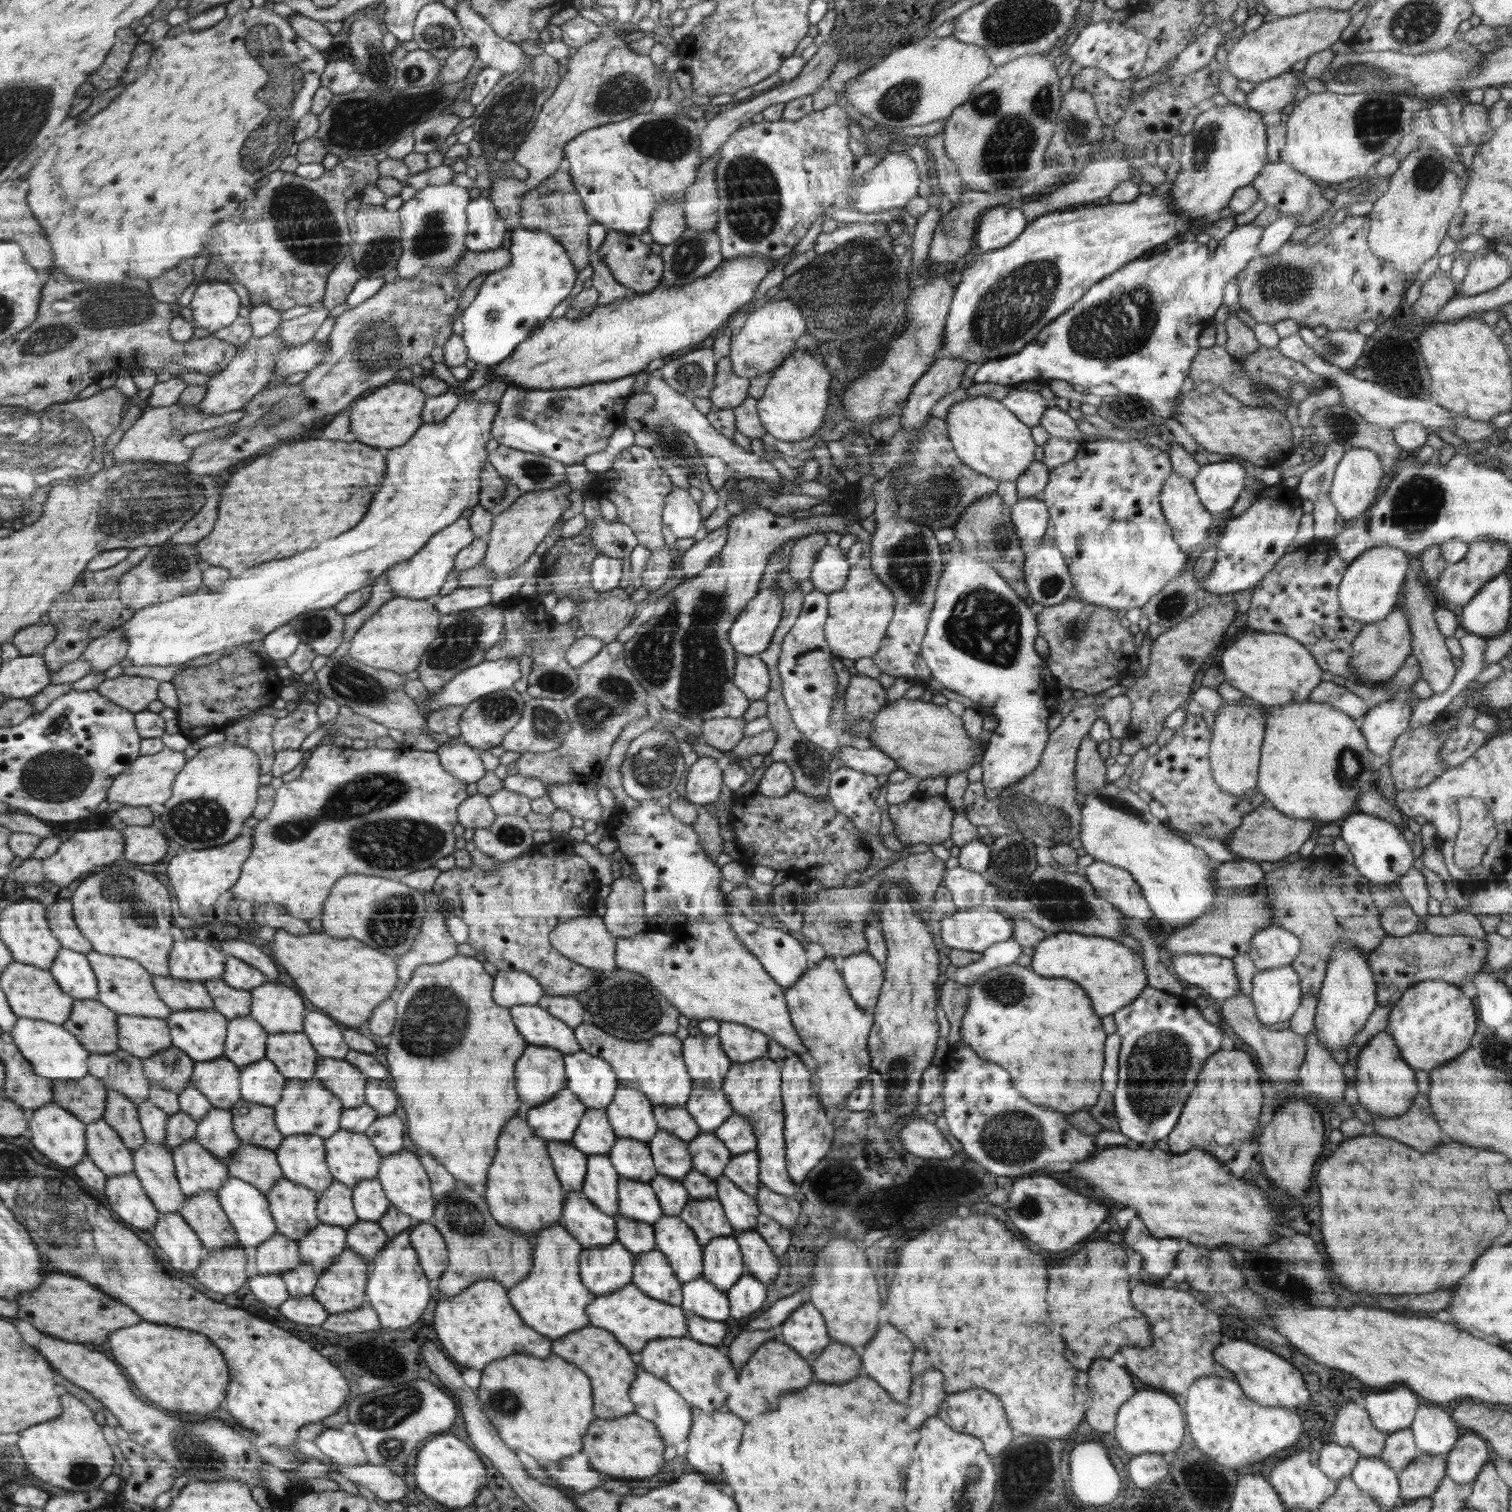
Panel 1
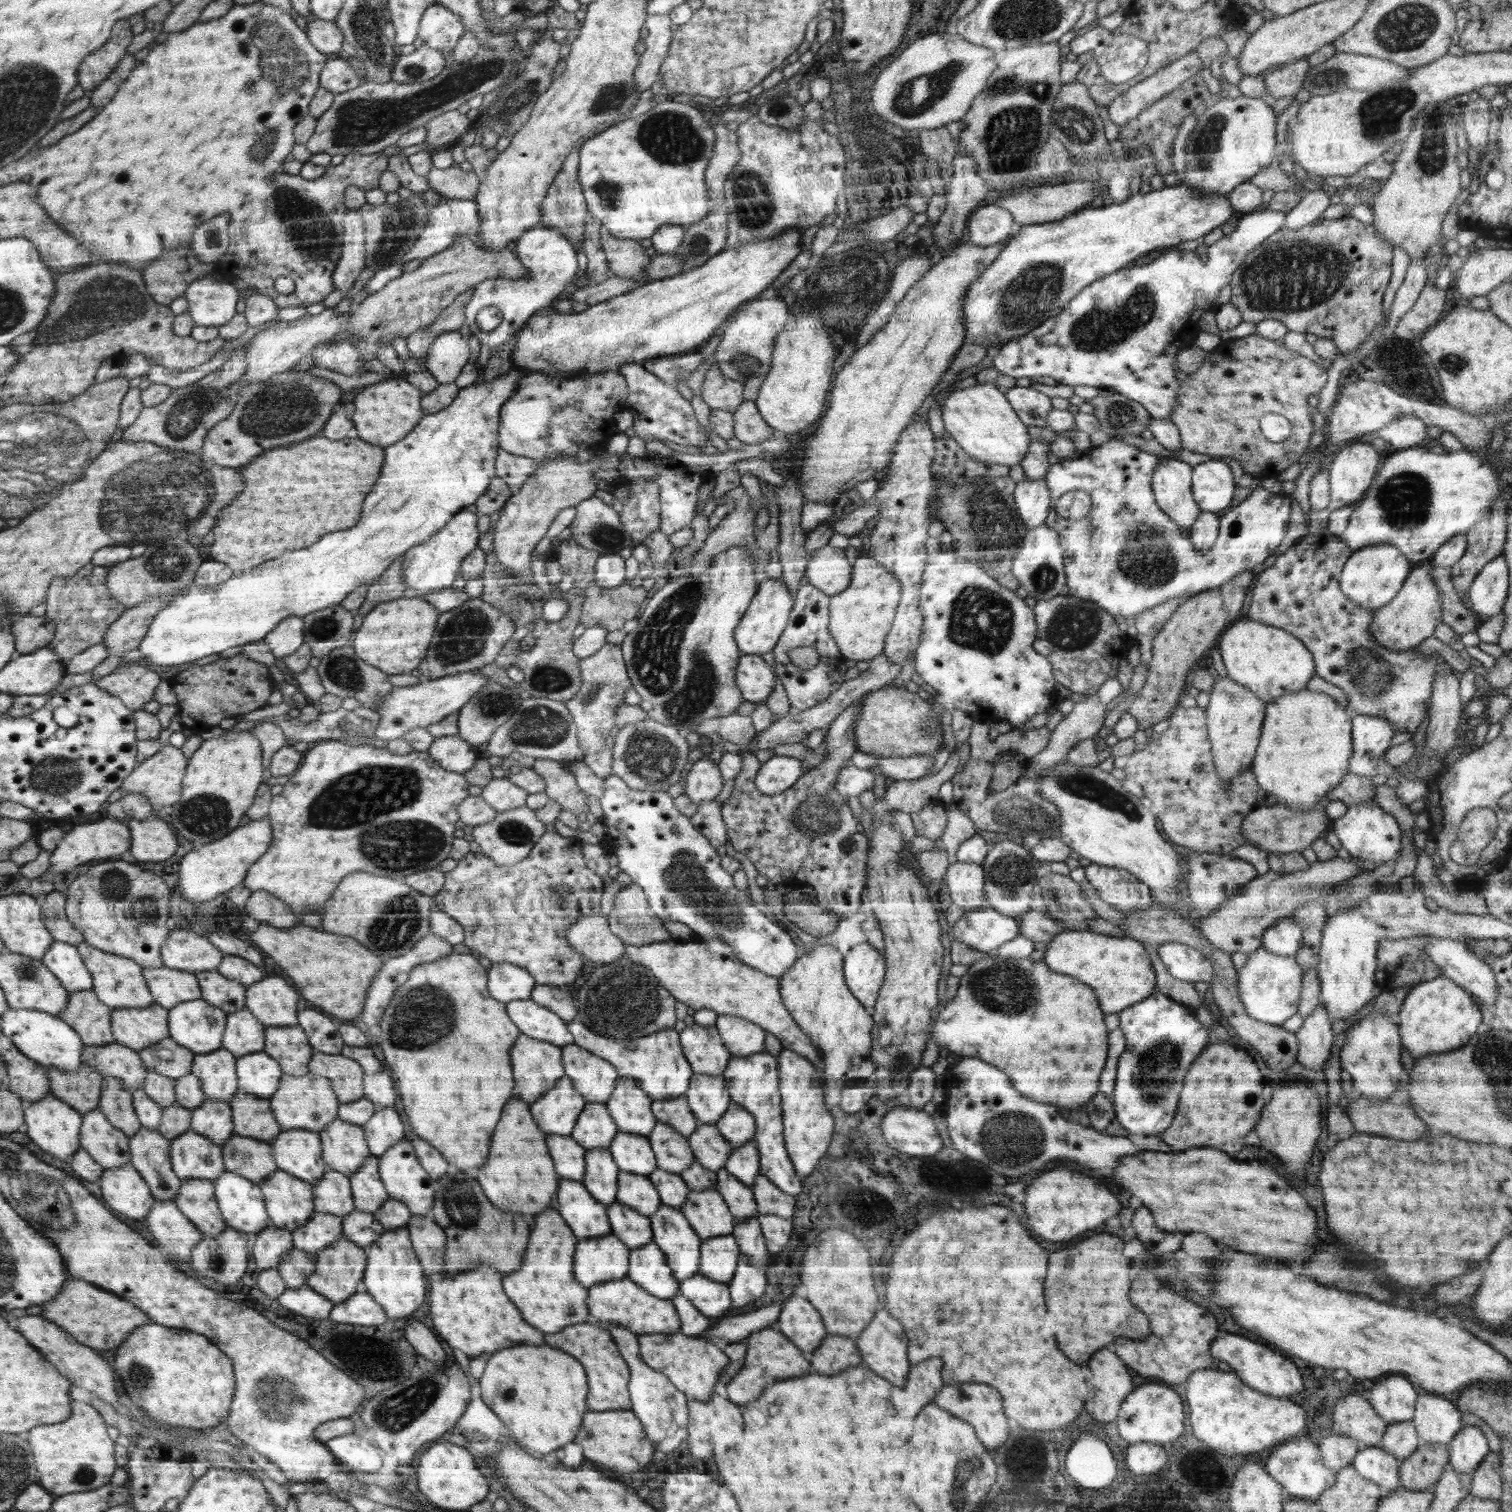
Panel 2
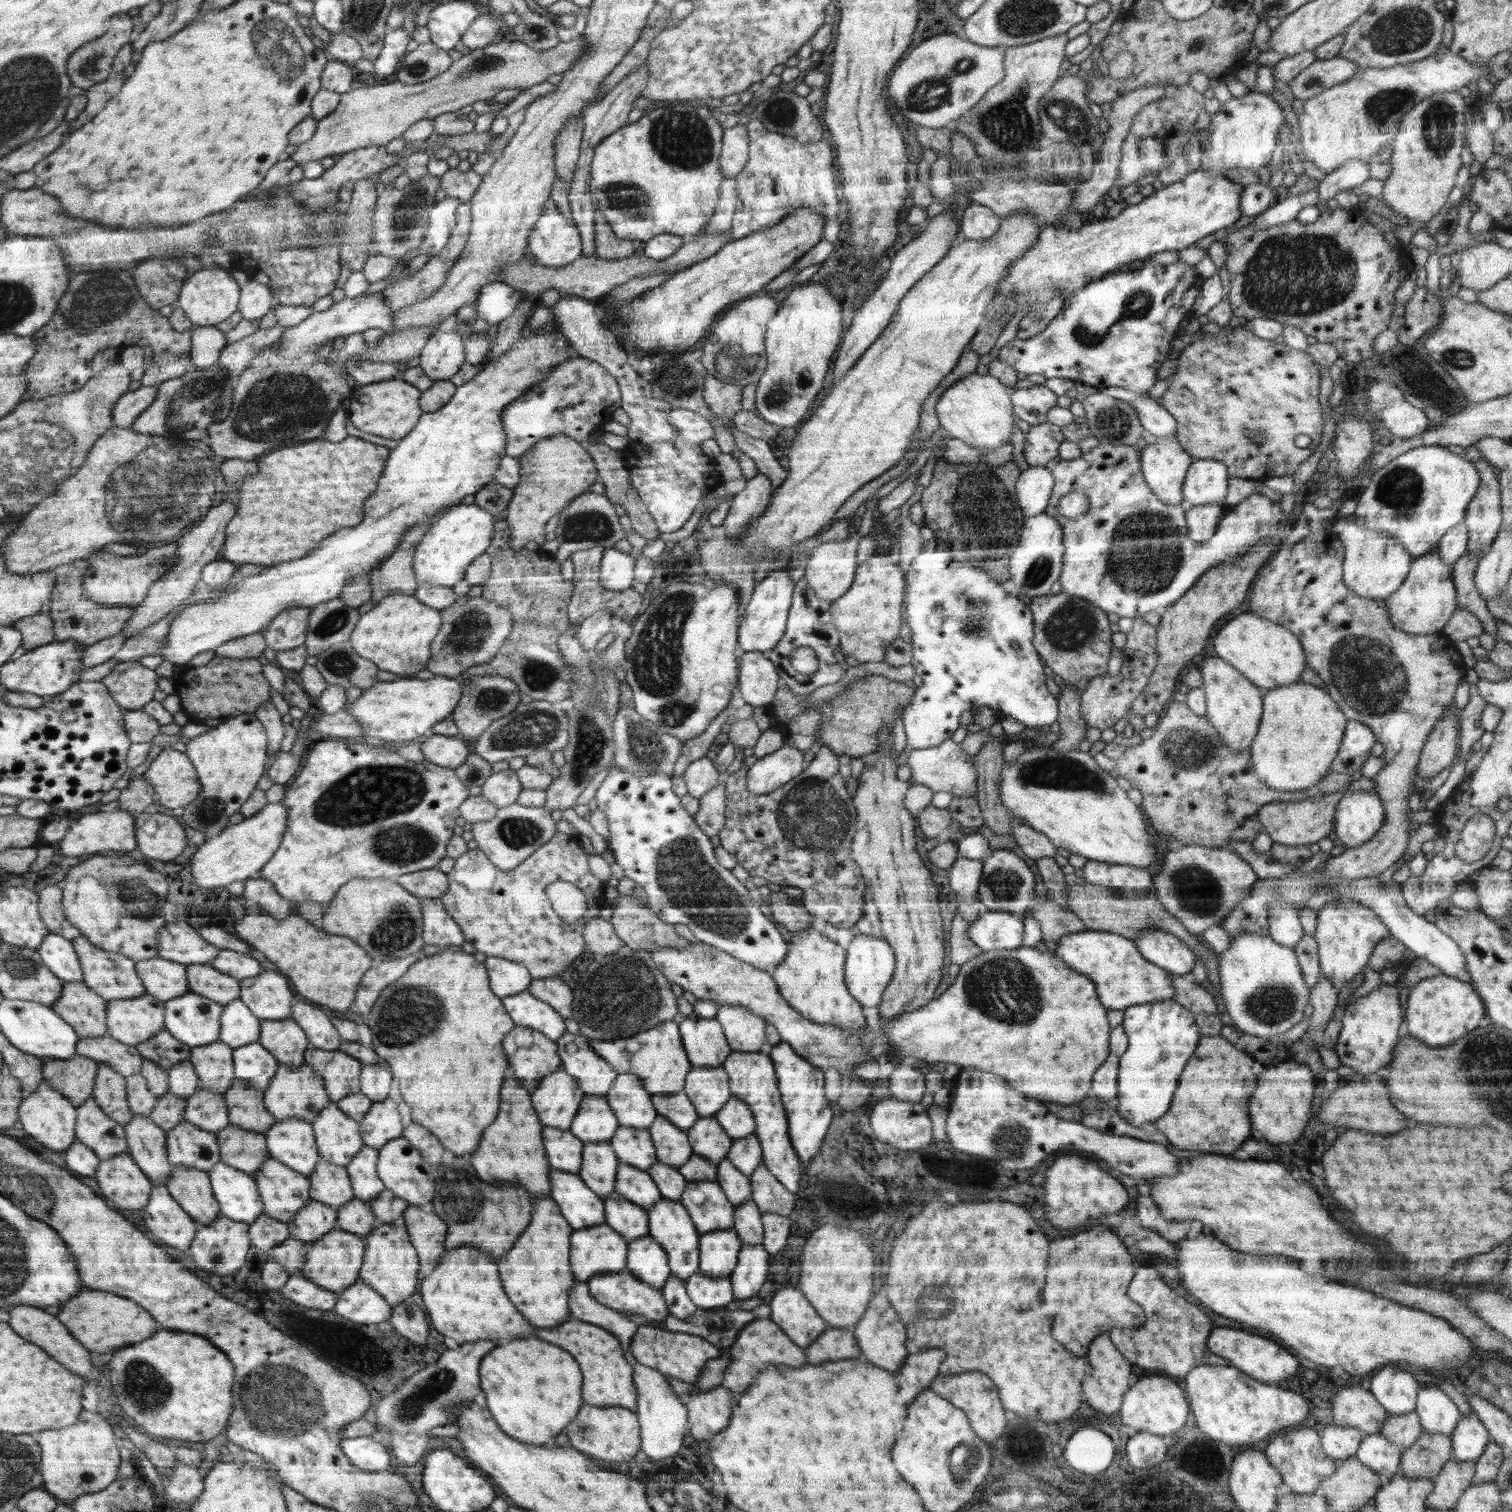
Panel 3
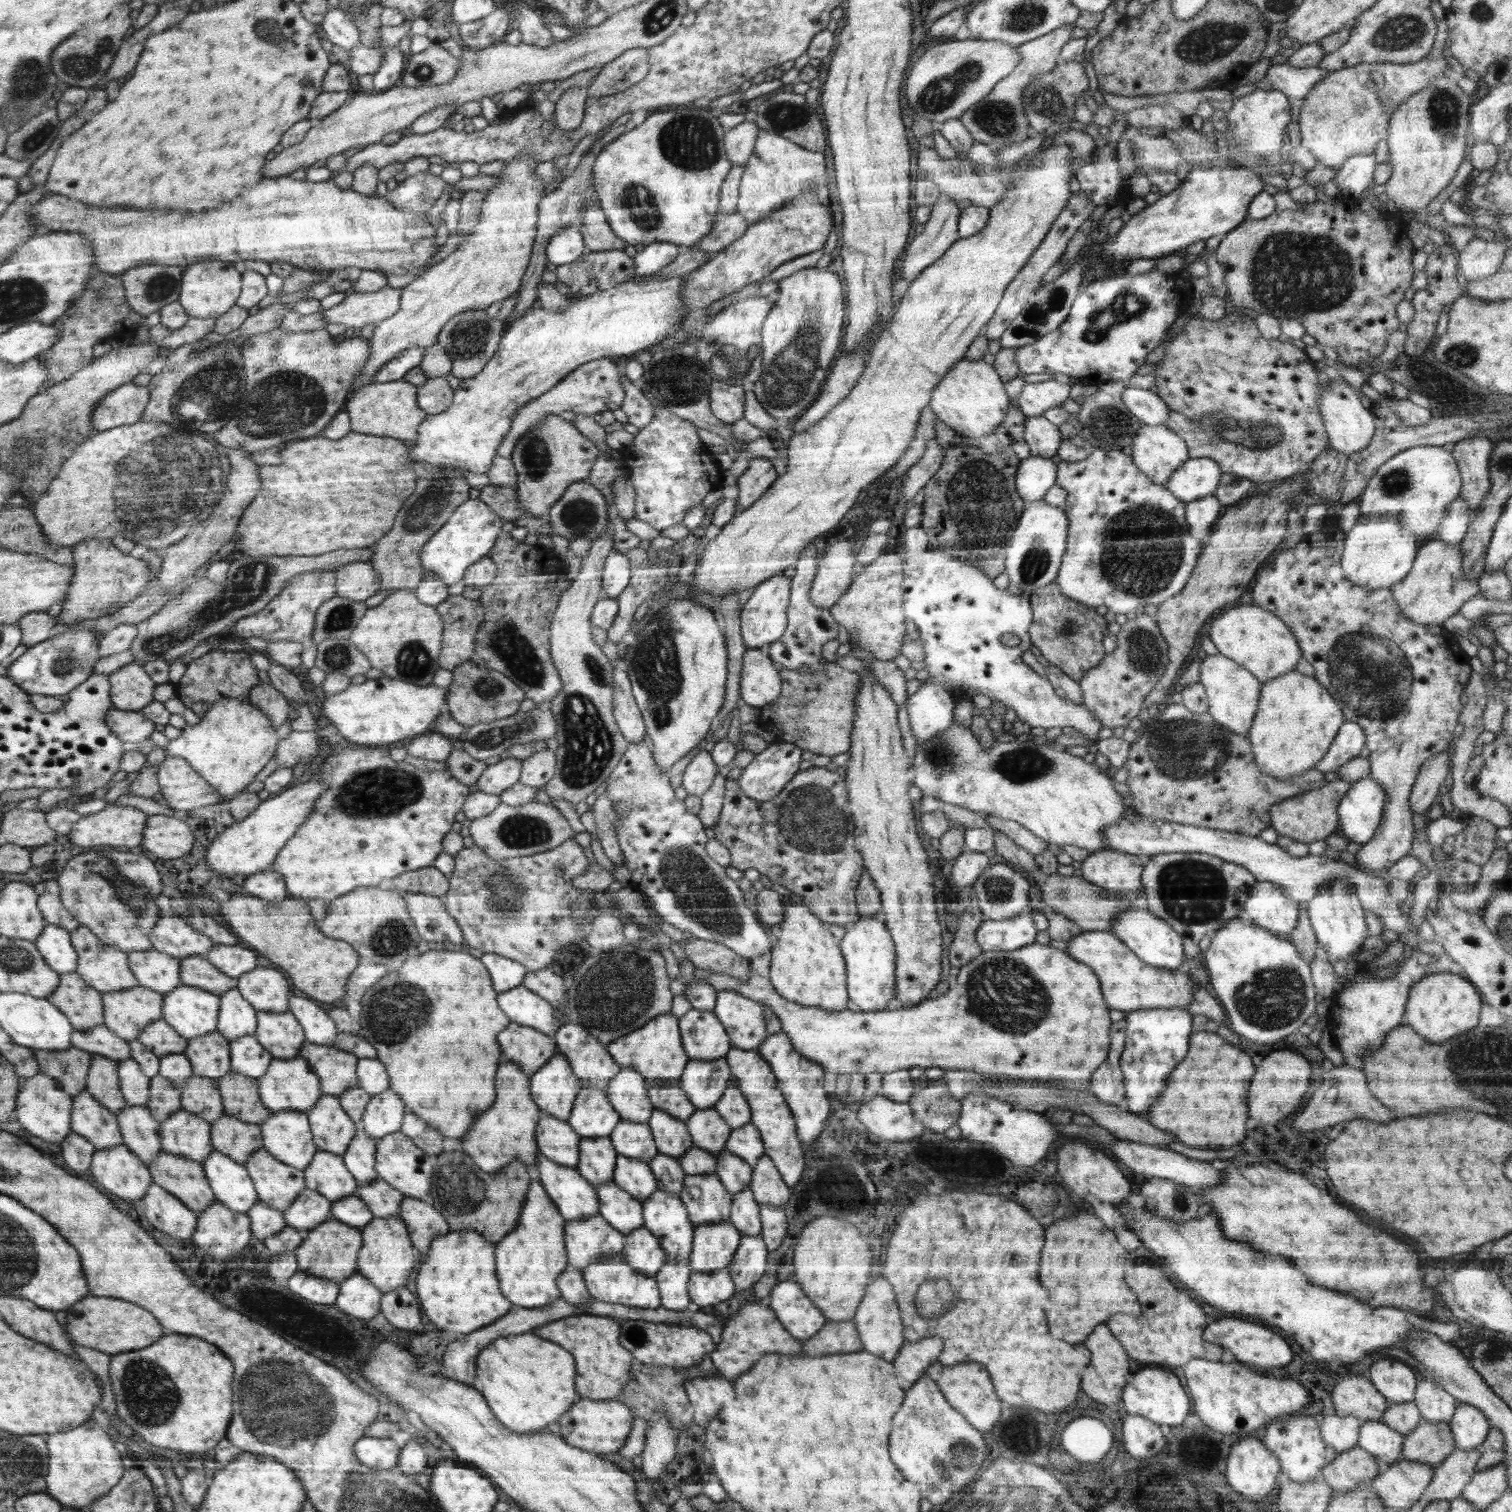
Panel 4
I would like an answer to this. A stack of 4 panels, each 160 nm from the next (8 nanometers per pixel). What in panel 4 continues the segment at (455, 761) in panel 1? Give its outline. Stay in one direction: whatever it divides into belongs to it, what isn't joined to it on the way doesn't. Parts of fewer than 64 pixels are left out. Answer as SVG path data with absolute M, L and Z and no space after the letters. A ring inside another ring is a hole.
M435 731L413 738L402 746L405 746L407 754L435 761L446 761L454 748L448 737Z

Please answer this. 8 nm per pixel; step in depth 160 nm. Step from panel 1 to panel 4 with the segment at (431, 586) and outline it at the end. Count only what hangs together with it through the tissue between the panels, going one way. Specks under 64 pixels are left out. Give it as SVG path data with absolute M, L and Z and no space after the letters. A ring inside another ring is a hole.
M478 497L463 502L455 510L447 525L424 546L420 556L424 574L432 573L448 586L460 582L466 576L467 569L486 557L494 548L500 528L502 520L499 514L496 514L487 503Z

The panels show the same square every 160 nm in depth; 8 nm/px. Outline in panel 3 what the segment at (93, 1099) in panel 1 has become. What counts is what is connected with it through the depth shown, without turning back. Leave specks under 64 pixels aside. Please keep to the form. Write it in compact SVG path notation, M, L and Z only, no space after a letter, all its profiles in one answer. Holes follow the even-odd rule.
M76 1054L69 1059L43 1059L46 1082L63 1092L76 1106L94 1097L95 1078L98 1076L96 1060Z

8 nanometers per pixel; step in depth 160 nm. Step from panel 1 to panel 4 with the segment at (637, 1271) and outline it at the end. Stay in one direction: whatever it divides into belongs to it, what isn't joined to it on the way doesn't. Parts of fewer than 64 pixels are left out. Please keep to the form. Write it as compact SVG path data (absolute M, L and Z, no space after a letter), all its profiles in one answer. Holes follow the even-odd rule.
M644 1226L626 1235L622 1255L632 1268L650 1277L654 1277L667 1260L658 1236Z

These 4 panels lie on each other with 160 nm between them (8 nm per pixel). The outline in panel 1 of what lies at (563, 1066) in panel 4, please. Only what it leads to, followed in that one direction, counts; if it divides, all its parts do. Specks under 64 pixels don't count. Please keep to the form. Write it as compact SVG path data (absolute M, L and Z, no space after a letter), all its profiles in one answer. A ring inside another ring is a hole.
M567 1088L552 1097L550 1101L545 1102L532 1110L528 1110L528 1122L532 1122L532 1130L536 1130L536 1134L546 1141L565 1141L570 1142L575 1136L576 1129L579 1128L578 1122L582 1118L582 1114L587 1112L584 1102L577 1097L577 1094Z

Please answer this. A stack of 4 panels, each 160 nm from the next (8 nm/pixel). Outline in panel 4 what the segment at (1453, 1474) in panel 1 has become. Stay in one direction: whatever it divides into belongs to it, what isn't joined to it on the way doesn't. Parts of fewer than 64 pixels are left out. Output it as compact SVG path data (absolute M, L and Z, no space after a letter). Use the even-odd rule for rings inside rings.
M1459 1403L1451 1420L1447 1422L1455 1440L1455 1448L1468 1450L1484 1442L1491 1430L1486 1416L1474 1406Z

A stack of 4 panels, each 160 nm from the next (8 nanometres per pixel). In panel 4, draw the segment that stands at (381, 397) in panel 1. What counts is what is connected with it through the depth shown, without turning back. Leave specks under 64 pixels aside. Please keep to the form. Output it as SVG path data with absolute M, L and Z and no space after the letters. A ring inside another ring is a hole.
M403 378L394 382L373 382L362 386L346 405L346 412L352 432L392 437L401 441L415 440L424 419L429 416L426 411L416 406L416 386L405 382Z

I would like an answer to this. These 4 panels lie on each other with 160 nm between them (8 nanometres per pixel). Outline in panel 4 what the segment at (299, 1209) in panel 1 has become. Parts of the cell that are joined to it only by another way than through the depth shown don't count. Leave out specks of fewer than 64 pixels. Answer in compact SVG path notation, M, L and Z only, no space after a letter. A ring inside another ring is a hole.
M262 1149L243 1164L254 1180L260 1202L284 1212L306 1188L306 1171L298 1170Z

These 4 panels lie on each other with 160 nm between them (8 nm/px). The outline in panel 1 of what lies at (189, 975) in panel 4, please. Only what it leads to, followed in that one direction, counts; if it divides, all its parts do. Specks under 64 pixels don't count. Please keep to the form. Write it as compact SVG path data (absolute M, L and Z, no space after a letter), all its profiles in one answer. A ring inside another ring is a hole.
M222 977L212 979L211 981L204 981L203 985L207 987L211 997L214 999L214 1009L216 1009L219 1014L228 1018L228 1020L238 1017L247 1017L251 1013L251 991L228 986L227 983L222 980Z

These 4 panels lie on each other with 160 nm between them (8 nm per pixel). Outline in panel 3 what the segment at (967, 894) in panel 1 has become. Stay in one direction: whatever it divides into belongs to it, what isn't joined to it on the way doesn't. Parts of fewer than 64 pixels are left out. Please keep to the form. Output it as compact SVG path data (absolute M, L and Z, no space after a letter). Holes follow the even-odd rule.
M960 857L959 861L949 868L948 884L958 894L960 902L968 904L976 903L980 914L985 913L987 908L980 899L978 893L979 884L982 880L984 860Z

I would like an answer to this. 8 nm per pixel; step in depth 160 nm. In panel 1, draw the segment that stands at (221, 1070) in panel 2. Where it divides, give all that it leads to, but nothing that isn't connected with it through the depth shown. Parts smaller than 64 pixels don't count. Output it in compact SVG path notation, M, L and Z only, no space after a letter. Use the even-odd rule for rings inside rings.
M224 1056L196 1062L190 1084L207 1095L213 1107L230 1110L242 1096L242 1071Z

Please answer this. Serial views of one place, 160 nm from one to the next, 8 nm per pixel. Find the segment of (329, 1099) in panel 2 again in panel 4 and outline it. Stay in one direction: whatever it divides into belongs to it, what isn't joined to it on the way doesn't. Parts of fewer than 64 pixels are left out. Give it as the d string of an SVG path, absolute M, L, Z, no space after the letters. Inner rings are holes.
M296 1056L291 1059L272 1060L266 1074L258 1079L259 1097L265 1107L274 1112L302 1111L314 1108L322 1097L322 1080L307 1059Z

